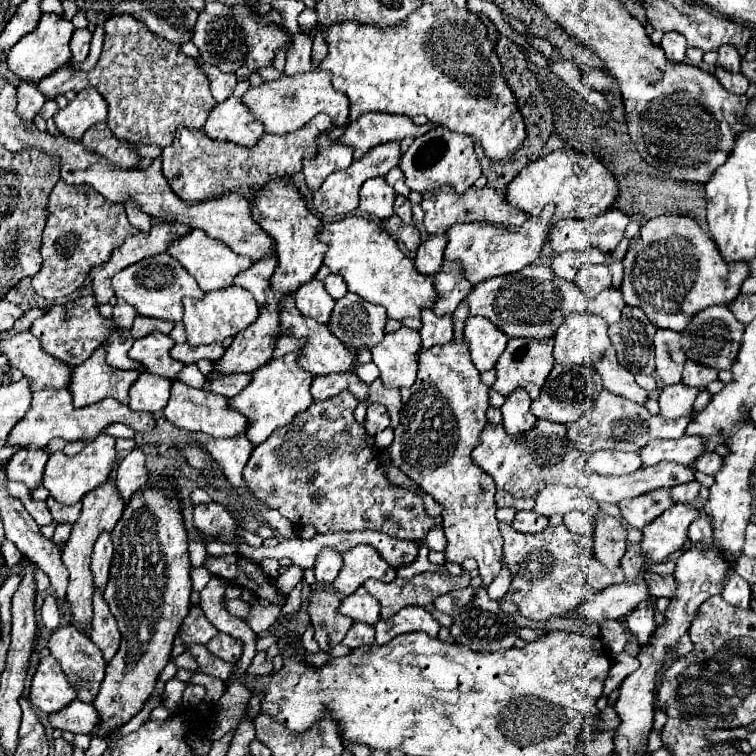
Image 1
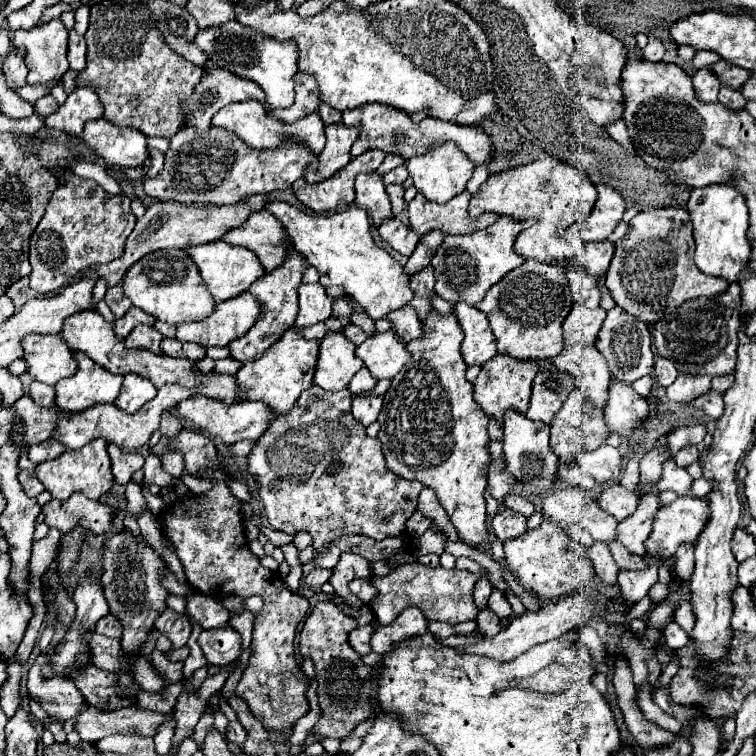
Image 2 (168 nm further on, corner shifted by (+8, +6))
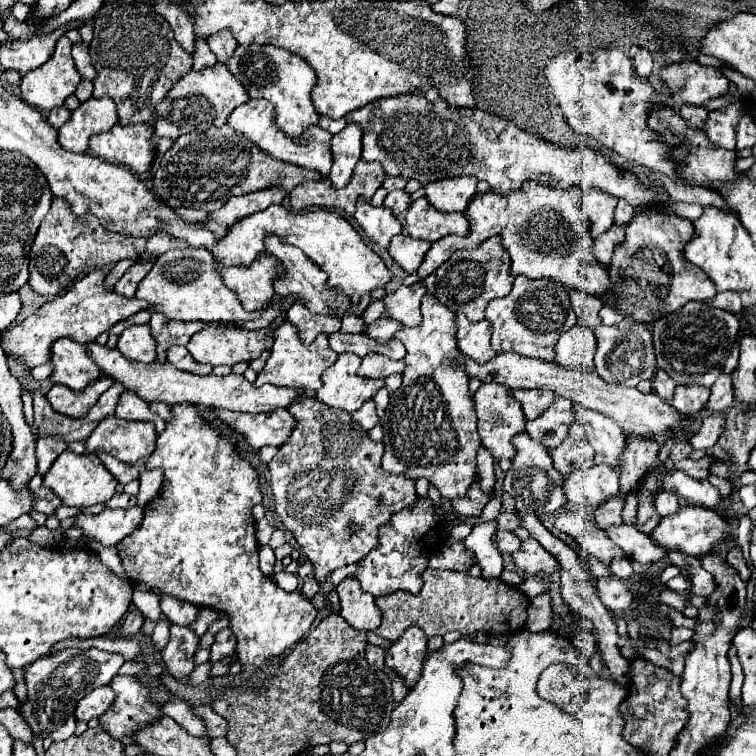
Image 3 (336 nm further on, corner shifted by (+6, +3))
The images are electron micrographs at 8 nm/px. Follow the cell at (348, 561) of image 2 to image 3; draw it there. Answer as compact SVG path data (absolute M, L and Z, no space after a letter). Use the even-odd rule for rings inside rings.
M348 577L338 587L336 593L340 597L340 615L358 631L376 631L382 623L382 615L374 603L374 597L358 587L358 581Z

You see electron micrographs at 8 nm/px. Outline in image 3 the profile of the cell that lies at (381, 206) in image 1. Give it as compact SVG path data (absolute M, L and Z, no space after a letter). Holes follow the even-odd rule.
M358 203L354 219L358 221L366 237L384 249L388 249L388 243L394 235L402 233L400 221L386 207L372 207L370 203Z

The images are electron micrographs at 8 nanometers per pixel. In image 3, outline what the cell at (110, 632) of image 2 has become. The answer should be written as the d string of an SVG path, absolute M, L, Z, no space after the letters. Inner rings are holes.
M128 611L128 613L126 613L126 619L124 619L122 627L120 627L122 637L136 635L136 633L140 631L140 627L142 627L142 621L144 621L144 617L142 617L140 611Z

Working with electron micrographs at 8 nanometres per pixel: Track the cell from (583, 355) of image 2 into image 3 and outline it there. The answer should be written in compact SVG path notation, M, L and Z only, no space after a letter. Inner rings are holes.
M592 409L580 415L580 425L586 429L588 443L594 447L594 451L602 455L610 467L618 467L618 455L622 455L626 447L624 431L610 417Z

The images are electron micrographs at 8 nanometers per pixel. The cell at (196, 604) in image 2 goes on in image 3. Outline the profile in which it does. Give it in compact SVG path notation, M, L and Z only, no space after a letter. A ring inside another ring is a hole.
M166 593L160 595L160 609L166 615L166 619L170 619L170 623L184 625L184 627L190 625L196 619L196 613L198 613L196 605L180 601L180 599L166 595Z

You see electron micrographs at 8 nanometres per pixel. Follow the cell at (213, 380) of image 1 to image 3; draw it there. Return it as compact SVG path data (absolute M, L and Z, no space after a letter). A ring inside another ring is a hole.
M106 417L88 437L88 451L106 451L118 461L136 463L146 459L156 449L156 429L152 423L122 421Z

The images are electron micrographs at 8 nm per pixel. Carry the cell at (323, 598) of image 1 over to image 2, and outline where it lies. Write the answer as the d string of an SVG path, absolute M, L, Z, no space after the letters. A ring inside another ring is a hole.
M318 602L308 614L302 632L300 632L300 654L310 656L316 666L318 678L318 698L322 706L322 718L330 722L318 722L312 732L318 732L324 738L344 738L352 732L352 728L374 712L374 696L376 696L376 678L372 676L372 668L362 664L360 654L350 648L348 632L358 628L354 618L348 618L336 604Z

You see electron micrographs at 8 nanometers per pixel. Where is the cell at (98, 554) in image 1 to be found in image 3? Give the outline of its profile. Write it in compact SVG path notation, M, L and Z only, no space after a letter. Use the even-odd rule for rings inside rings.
M70 649L58 651L50 657L42 657L26 667L26 701L18 705L18 713L28 723L36 737L50 737L52 741L64 741L74 735L76 715L74 707L80 699L84 699L96 687L108 685L112 677L122 667L124 657L118 653L106 653L98 649L88 649L82 653L74 653Z

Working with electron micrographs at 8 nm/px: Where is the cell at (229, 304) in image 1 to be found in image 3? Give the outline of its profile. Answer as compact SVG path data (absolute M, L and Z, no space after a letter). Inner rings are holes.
M210 327L210 331L202 331L202 335L194 335L194 339L190 339L190 343L186 345L188 351L192 353L194 361L198 363L210 363L212 367L216 365L236 365L236 363L250 363L254 359L260 357L262 351L270 351L272 349L272 339L268 337L268 331L272 329L266 329L266 331L242 331L242 329L236 329L236 327Z

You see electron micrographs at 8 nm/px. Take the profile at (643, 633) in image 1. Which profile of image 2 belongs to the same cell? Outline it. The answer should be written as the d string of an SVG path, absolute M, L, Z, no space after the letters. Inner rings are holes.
M652 564L646 570L620 570L618 584L624 598L624 604L630 608L642 600L648 590L658 582L658 566Z

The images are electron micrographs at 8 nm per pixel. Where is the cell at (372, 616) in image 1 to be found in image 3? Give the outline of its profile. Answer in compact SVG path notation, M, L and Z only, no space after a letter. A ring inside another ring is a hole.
M418 497L414 507L404 507L394 513L392 519L378 529L378 547L372 549L358 565L358 571L352 575L360 581L360 587L374 597L390 595L394 591L408 591L418 595L422 589L422 573L428 567L430 553L438 547L442 539L442 531L462 521L456 515L444 513L442 507L434 507L428 497Z

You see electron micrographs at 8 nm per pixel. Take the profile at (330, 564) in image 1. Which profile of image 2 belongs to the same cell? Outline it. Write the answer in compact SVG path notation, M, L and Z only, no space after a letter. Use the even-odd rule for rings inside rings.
M316 566L316 568L312 568L312 570L306 574L306 578L304 578L304 580L306 580L306 584L308 584L310 588L320 588L324 582L328 582L330 574L332 574L332 570Z

